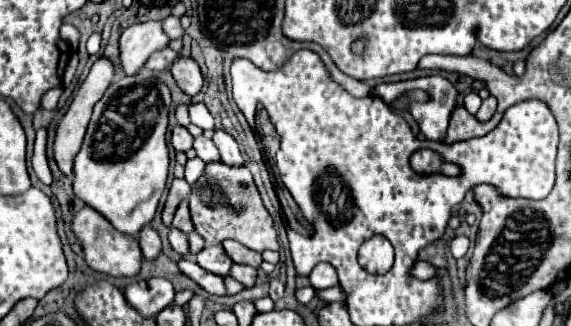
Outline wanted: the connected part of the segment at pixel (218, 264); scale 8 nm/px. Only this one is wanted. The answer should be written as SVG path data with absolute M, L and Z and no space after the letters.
M212 244L212 246L204 246L198 254L196 254L196 262L208 270L208 272L214 272L214 274L220 274L220 276L226 276L230 266L234 264L228 254L224 252L224 248L220 244Z

